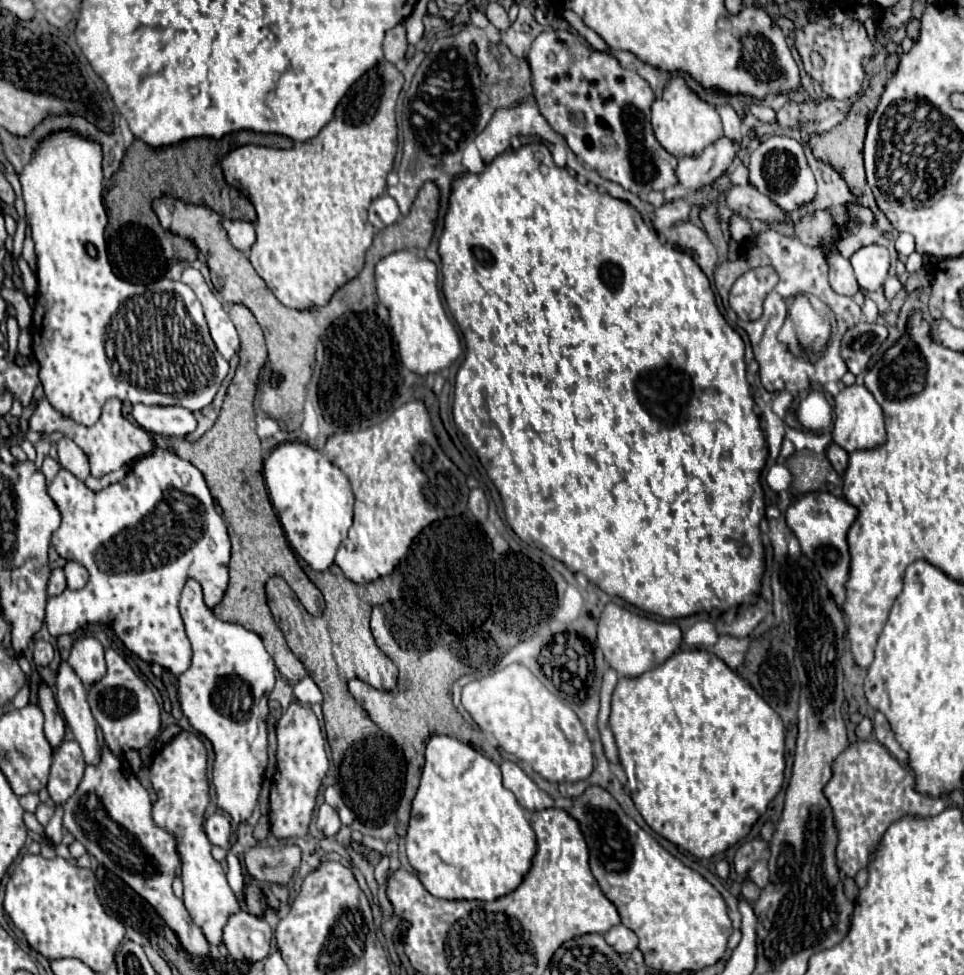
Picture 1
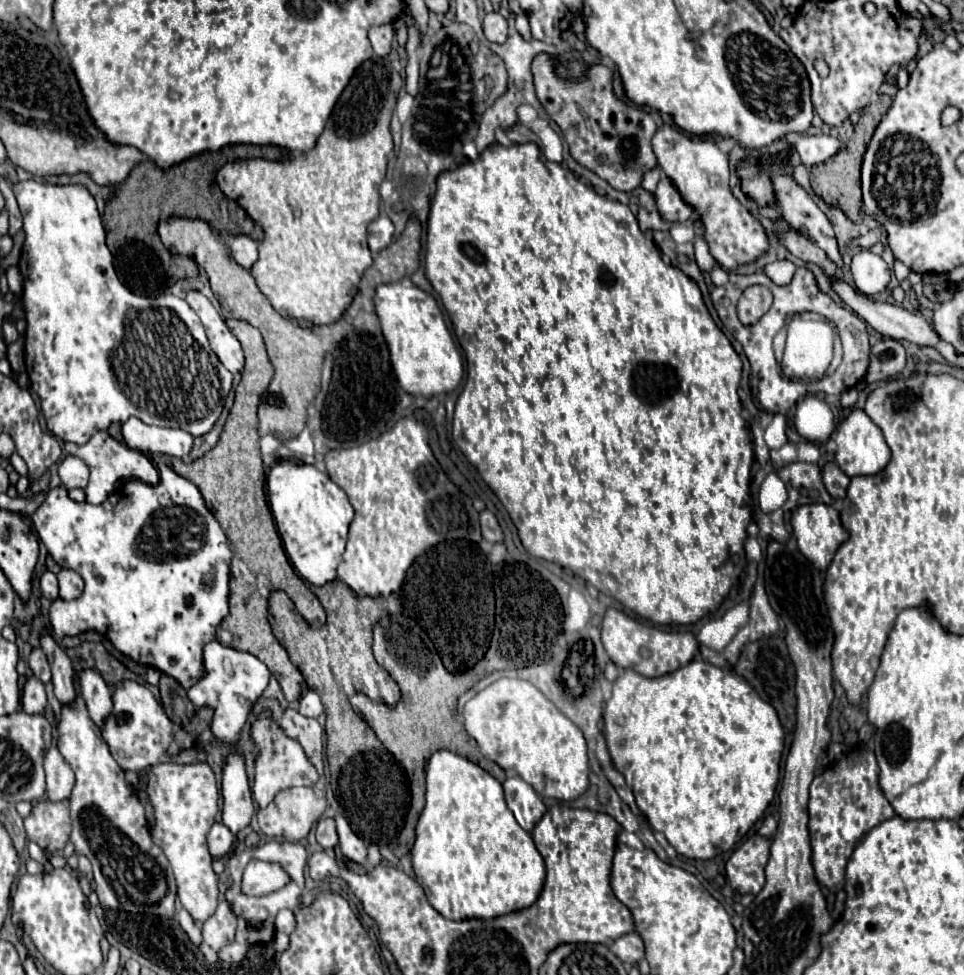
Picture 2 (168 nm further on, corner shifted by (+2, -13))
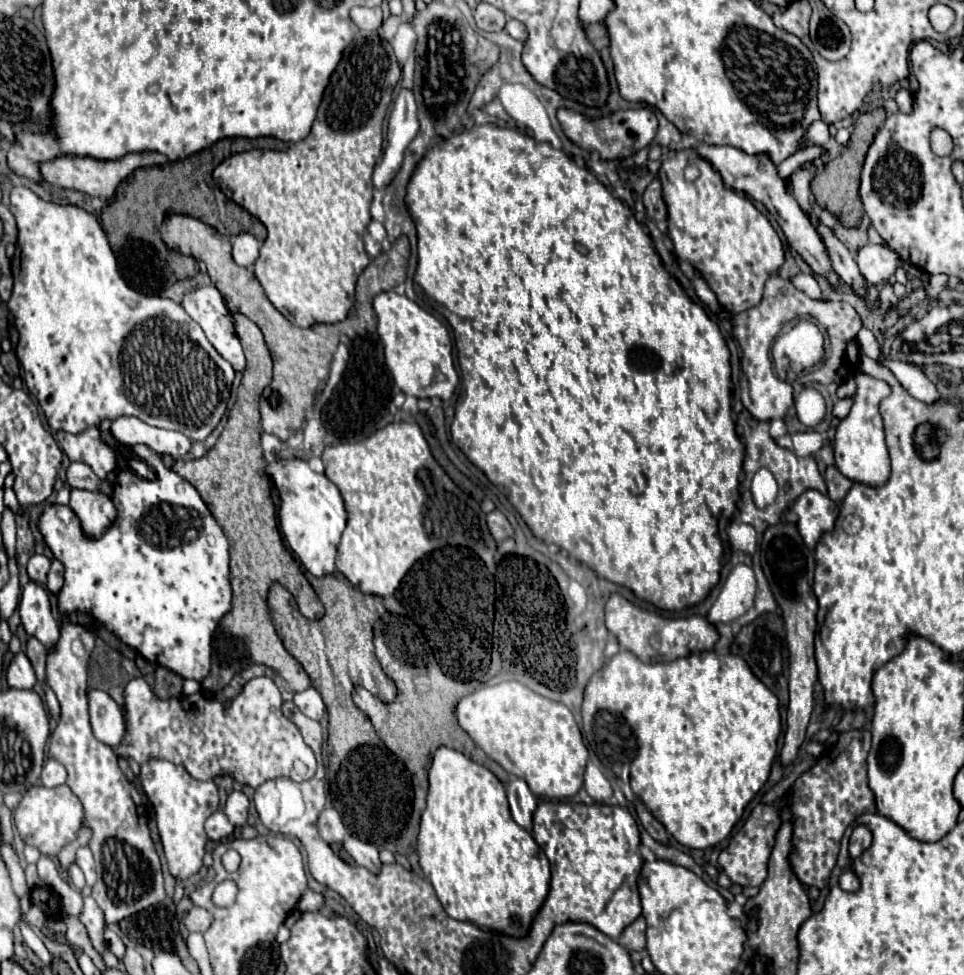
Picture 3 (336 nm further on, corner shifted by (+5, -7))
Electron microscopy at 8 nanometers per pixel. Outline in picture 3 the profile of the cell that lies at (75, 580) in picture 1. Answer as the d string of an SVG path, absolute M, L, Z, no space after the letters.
M52 560L52 566L50 566L48 578L46 578L46 588L56 594L56 592L60 592L62 584L64 584L64 568L58 560Z

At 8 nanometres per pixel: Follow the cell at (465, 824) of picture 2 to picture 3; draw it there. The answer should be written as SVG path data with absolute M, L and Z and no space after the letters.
M452 748L436 750L430 764L428 806L422 814L416 850L422 872L434 886L448 916L472 922L486 932L496 930L512 938L528 936L532 920L550 890L550 864L532 834L512 820L504 786L488 768L472 762Z

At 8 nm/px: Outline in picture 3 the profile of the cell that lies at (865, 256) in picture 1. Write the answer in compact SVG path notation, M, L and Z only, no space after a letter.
M866 244L864 248L860 248L856 262L870 284L886 282L902 266L898 252L884 244Z

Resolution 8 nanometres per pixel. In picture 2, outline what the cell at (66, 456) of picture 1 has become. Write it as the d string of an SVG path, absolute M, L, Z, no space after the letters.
M67 456L59 462L59 478L67 490L85 488L89 482L89 468L77 456Z

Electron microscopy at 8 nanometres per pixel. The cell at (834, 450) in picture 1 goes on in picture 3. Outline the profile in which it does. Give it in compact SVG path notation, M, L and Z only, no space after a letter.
M830 466L826 472L824 472L824 480L828 484L828 496L834 500L834 502L842 502L846 492L850 490L852 482L840 474L840 470L836 466Z

